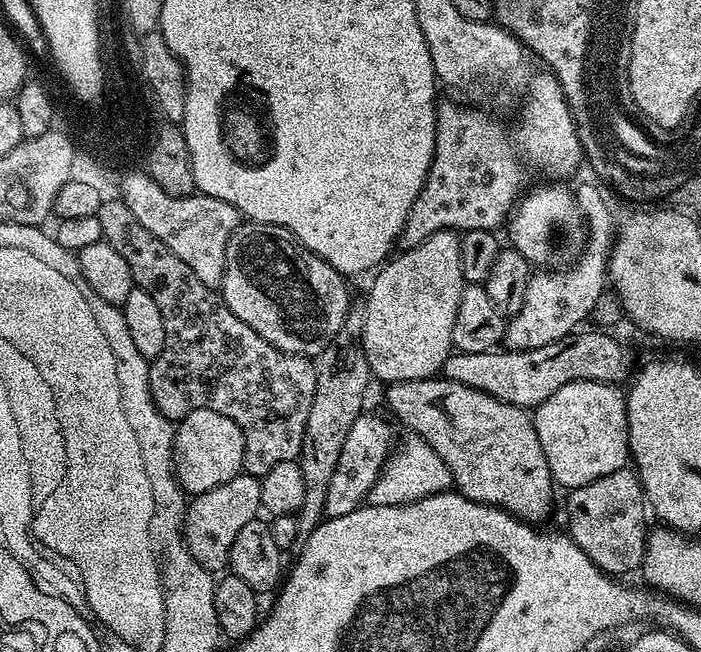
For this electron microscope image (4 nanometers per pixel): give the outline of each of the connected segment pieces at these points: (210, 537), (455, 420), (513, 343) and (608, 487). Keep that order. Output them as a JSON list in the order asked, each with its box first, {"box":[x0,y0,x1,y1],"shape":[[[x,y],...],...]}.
[{"box":[182,474,261,574],"shape":[[[247,474],[230,478],[230,482],[214,486],[214,490],[206,490],[202,494],[192,496],[184,513],[182,529],[190,554],[206,571],[213,574],[223,573],[228,568],[230,546],[234,546],[238,530],[242,530],[246,522],[257,519],[261,512],[259,479]]]},{"box":[385,380,554,526],"shape":[[[411,380],[388,384],[385,389],[385,402],[393,414],[408,427],[407,431],[422,437],[430,450],[434,450],[434,454],[438,454],[438,458],[446,462],[455,491],[479,504],[501,508],[503,512],[517,516],[519,520],[533,526],[539,525],[539,520],[547,518],[548,511],[552,508],[554,481],[546,462],[546,454],[542,450],[542,442],[538,442],[533,417],[525,409],[502,402],[470,386],[462,386],[457,380]]]},{"box":[503,184,617,351],"shape":[[[588,184],[578,192],[578,200],[586,209],[586,220],[590,225],[586,251],[567,270],[533,271],[530,286],[526,286],[526,302],[522,310],[518,310],[518,314],[507,321],[504,329],[503,343],[511,351],[538,350],[538,346],[550,346],[550,342],[573,335],[583,325],[580,323],[591,317],[598,298],[605,295],[609,287],[608,255],[612,252],[612,241],[616,239],[617,221],[612,221],[611,210],[603,194],[594,185]]]},{"box":[567,466,650,578],"shape":[[[625,466],[614,470],[614,474],[594,478],[594,482],[586,482],[586,486],[571,489],[567,496],[567,535],[587,554],[590,562],[613,578],[624,578],[627,572],[635,568],[637,571],[643,565],[650,523],[646,515],[644,488],[631,467]]]}]

